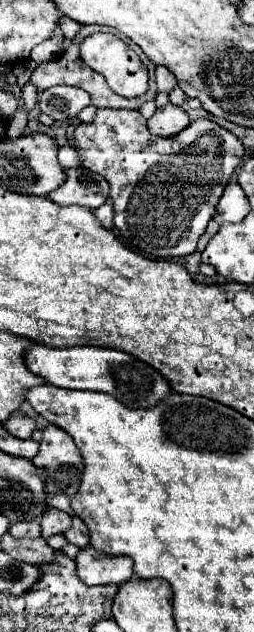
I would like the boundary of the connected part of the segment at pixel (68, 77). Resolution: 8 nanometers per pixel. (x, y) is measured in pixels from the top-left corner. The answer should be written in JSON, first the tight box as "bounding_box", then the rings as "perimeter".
{"bounding_box":[31,25,157,109],"perimeter":[[[97,25],[81,27],[81,31],[79,31],[77,37],[73,39],[71,47],[69,47],[67,51],[63,51],[63,55],[59,55],[55,61],[41,63],[41,65],[31,73],[31,83],[33,83],[37,89],[49,89],[49,87],[53,87],[53,85],[77,85],[77,87],[85,89],[85,91],[91,95],[91,103],[93,103],[95,107],[113,107],[113,109],[133,107],[133,109],[139,109],[145,101],[155,99],[155,95],[157,95],[157,85],[155,85],[155,75],[153,75],[155,65],[153,65],[151,61],[145,61],[145,67],[147,67],[147,71],[149,71],[149,89],[147,89],[147,93],[141,95],[141,97],[135,97],[135,99],[119,99],[119,95],[115,95],[115,93],[107,87],[103,75],[97,73],[97,71],[93,71],[93,69],[81,59],[81,55],[79,55],[79,45],[81,45],[81,41],[83,41],[87,35],[97,33],[97,31],[107,31],[107,29],[105,29],[105,27],[97,27]]]}

